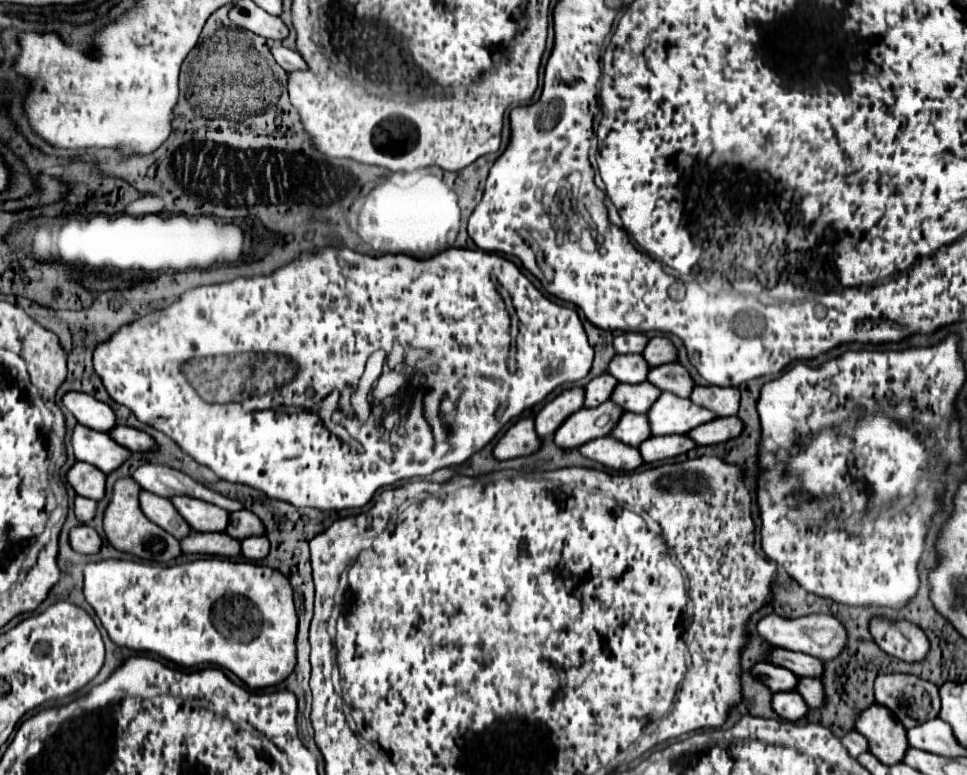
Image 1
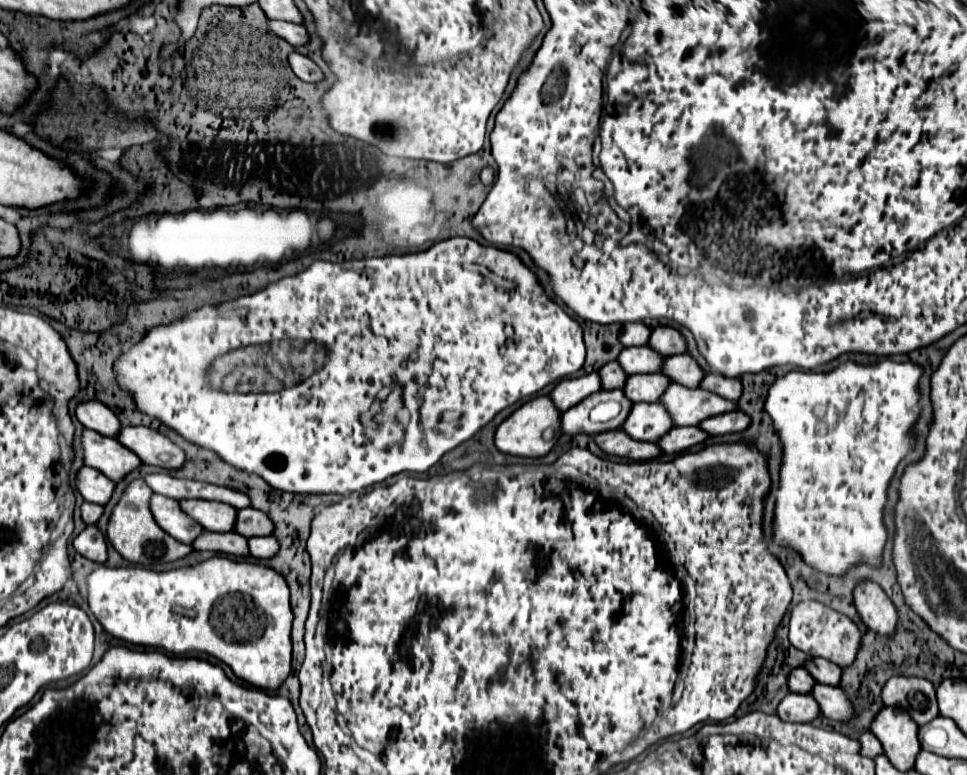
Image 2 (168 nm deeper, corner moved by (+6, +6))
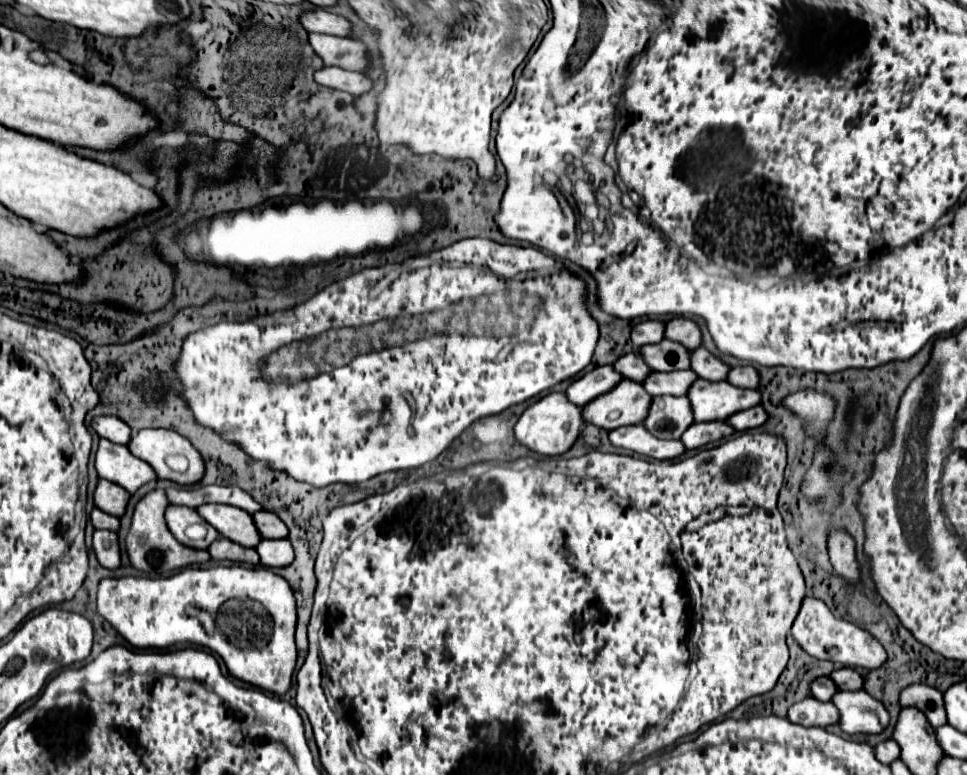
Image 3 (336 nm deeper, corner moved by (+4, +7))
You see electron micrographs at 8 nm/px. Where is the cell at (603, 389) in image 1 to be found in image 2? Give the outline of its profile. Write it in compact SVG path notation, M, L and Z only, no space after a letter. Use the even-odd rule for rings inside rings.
M611 361L611 363L603 365L603 369L599 371L599 375L601 375L603 389L623 389L625 387L627 373L621 369L619 361Z

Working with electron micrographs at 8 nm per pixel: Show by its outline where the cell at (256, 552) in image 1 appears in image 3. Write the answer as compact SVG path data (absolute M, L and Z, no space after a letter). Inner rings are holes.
M287 538L261 540L255 550L261 558L261 564L267 568L281 568L281 566L289 566L293 562L293 548Z

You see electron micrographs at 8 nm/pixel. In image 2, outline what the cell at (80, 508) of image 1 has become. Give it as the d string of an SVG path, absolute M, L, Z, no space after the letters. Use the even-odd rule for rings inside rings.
M83 503L81 505L81 517L87 525L95 525L103 515L103 507L101 505L95 505L95 503Z

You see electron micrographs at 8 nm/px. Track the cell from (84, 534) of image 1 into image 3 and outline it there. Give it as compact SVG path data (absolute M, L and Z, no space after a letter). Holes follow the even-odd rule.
M95 530L93 532L93 552L101 566L105 568L119 568L119 542L117 534L111 530Z

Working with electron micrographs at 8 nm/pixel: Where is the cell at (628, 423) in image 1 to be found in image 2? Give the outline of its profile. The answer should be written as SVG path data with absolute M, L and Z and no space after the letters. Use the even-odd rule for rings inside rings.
M635 403L623 429L639 441L659 441L665 433L675 427L669 411L663 403Z

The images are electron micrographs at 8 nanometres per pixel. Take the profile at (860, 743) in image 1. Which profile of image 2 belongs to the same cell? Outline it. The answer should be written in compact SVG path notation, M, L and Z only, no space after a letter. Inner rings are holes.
M869 731L863 733L859 741L861 741L861 755L865 755L869 759L875 759L877 755L883 755L883 745L873 733L869 733Z

